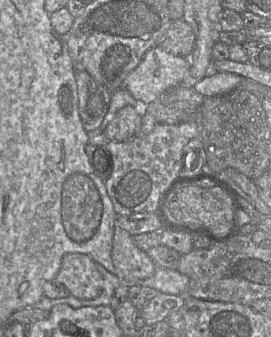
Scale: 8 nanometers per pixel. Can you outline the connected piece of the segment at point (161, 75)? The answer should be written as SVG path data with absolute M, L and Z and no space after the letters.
M156 45L145 53L138 66L127 75L122 87L136 100L150 104L179 85L189 68L189 58L175 56Z

